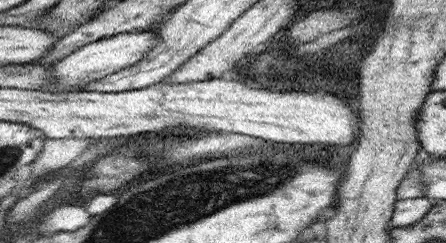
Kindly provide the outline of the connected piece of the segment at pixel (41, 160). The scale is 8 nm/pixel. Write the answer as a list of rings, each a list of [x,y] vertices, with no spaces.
[[[67,137],[64,139],[50,139],[46,138],[43,142],[43,149],[37,154],[35,161],[30,164],[30,178],[27,181],[34,181],[50,171],[56,171],[64,165],[68,165],[70,161],[78,158],[78,155],[88,148],[88,141],[91,139],[81,137]]]

